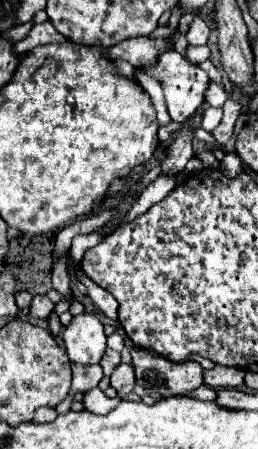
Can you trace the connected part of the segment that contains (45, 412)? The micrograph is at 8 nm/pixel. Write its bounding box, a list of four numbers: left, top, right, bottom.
[31,408,57,424]

